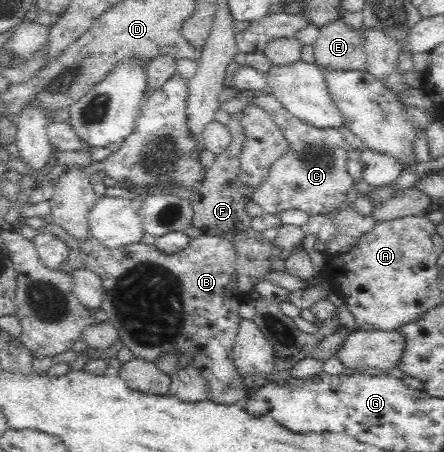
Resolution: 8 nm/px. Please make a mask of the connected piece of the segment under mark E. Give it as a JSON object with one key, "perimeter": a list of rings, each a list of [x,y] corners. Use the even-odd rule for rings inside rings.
{"perimeter":[[[334,19],[330,23],[326,23],[324,27],[319,28],[319,34],[317,40],[312,44],[313,54],[315,57],[315,65],[320,69],[332,69],[332,70],[359,70],[366,71],[368,68],[368,58],[364,53],[363,37],[361,30],[353,30],[344,25],[339,19]]]}

